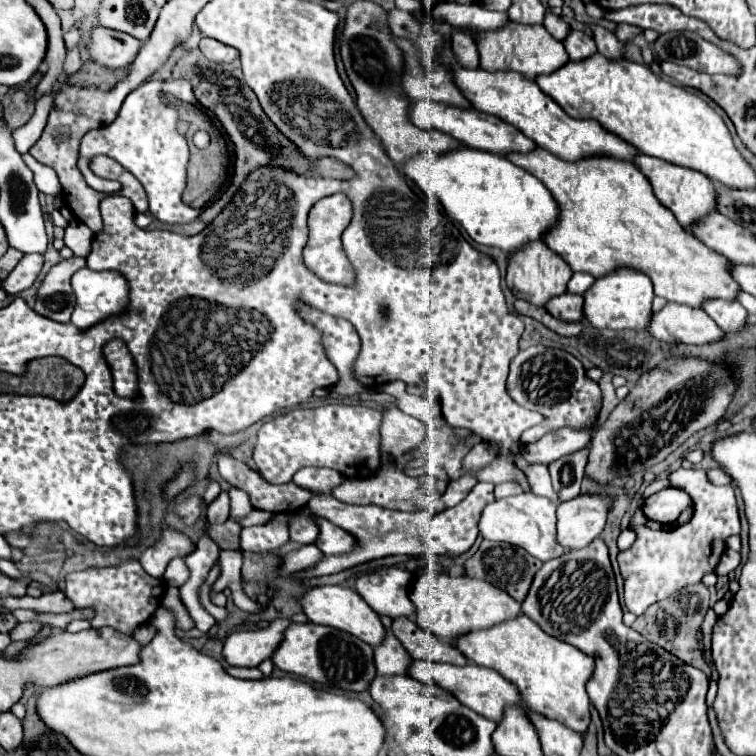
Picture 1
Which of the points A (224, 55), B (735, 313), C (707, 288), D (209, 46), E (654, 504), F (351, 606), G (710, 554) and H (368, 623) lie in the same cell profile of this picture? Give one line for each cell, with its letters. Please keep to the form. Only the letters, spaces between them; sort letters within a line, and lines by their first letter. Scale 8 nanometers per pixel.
A D
B
C
E
F H
G

